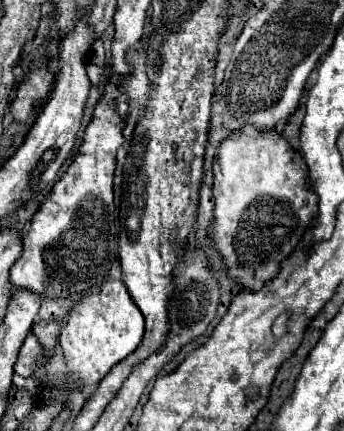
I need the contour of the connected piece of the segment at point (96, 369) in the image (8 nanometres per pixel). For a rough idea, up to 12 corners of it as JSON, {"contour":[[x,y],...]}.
{"contour":[[122,280],[82,294],[60,334],[82,386],[132,354],[144,316]]}

